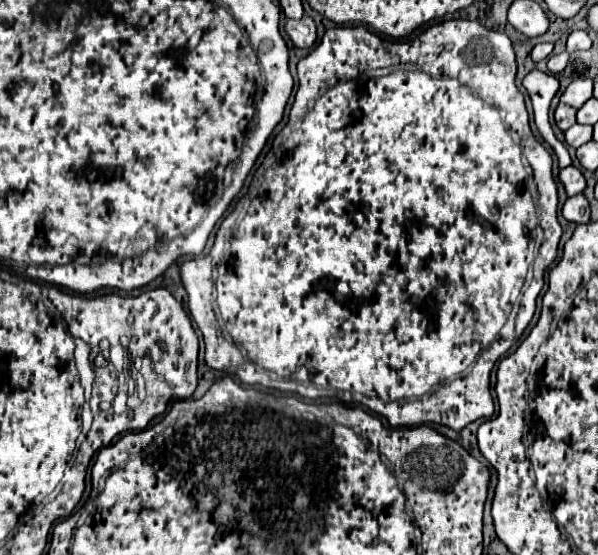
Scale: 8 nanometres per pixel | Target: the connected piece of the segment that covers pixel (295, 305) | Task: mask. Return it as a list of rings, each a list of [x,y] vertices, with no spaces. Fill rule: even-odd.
[[[455,18],[455,20],[445,20],[445,22],[439,22],[439,24],[433,24],[429,26],[425,32],[421,32],[419,36],[415,38],[409,38],[409,40],[391,40],[391,38],[385,38],[385,36],[379,36],[375,32],[369,32],[367,28],[351,28],[351,26],[337,26],[333,30],[327,30],[321,44],[305,58],[299,60],[297,64],[297,78],[299,78],[299,90],[295,94],[295,102],[293,102],[293,108],[291,108],[291,114],[289,114],[289,122],[287,126],[291,126],[291,130],[287,132],[289,136],[283,136],[283,131],[277,134],[275,142],[273,142],[273,152],[271,152],[271,166],[269,168],[261,167],[258,169],[252,182],[252,187],[257,188],[257,194],[247,193],[241,197],[235,208],[223,219],[220,226],[235,226],[233,236],[229,240],[229,236],[216,235],[211,254],[207,256],[201,256],[201,258],[195,258],[195,260],[189,260],[181,266],[181,280],[183,280],[183,286],[189,294],[189,312],[193,316],[193,320],[197,322],[201,334],[203,334],[203,340],[205,340],[205,364],[215,368],[215,370],[223,370],[223,372],[235,372],[239,376],[239,380],[243,384],[261,384],[261,386],[267,386],[267,388],[277,388],[277,390],[283,390],[283,392],[295,392],[295,394],[301,394],[305,398],[325,398],[327,392],[333,392],[341,402],[343,402],[343,392],[351,392],[351,398],[349,402],[353,404],[361,404],[361,406],[367,406],[369,410],[385,416],[389,420],[391,426],[419,426],[419,424],[425,424],[425,422],[433,422],[433,424],[445,424],[445,426],[451,426],[455,430],[461,430],[465,428],[467,424],[471,424],[473,420],[477,418],[489,418],[493,414],[493,398],[491,398],[491,392],[489,392],[489,374],[491,374],[491,368],[495,366],[495,362],[511,348],[511,342],[507,346],[493,346],[493,340],[495,336],[499,336],[499,330],[503,328],[509,312],[511,312],[511,232],[515,232],[515,300],[517,296],[521,294],[521,288],[525,284],[525,276],[527,276],[527,268],[529,264],[533,262],[533,280],[529,284],[529,288],[525,290],[525,306],[521,306],[521,312],[517,314],[515,318],[515,334],[517,338],[523,334],[523,330],[527,328],[527,324],[531,322],[533,318],[533,312],[535,312],[535,298],[537,294],[541,292],[543,288],[543,274],[545,270],[549,268],[549,264],[555,260],[557,256],[557,246],[559,246],[559,236],[561,236],[561,224],[557,222],[557,184],[553,180],[553,174],[551,174],[551,164],[553,164],[553,158],[551,154],[543,148],[543,144],[537,142],[537,138],[533,136],[531,128],[529,128],[529,116],[527,116],[527,108],[525,108],[525,100],[523,100],[523,94],[517,90],[515,86],[515,72],[517,72],[517,64],[515,64],[515,52],[511,48],[511,40],[503,34],[503,32],[493,32],[485,26],[481,26],[479,22],[473,22],[473,20],[463,20],[463,18]],[[539,204],[539,224],[543,228],[543,244],[547,246],[539,246],[539,252],[537,256],[533,256],[533,248],[535,248],[535,238],[531,236],[531,232],[535,230],[537,226],[537,212],[535,208]]]

